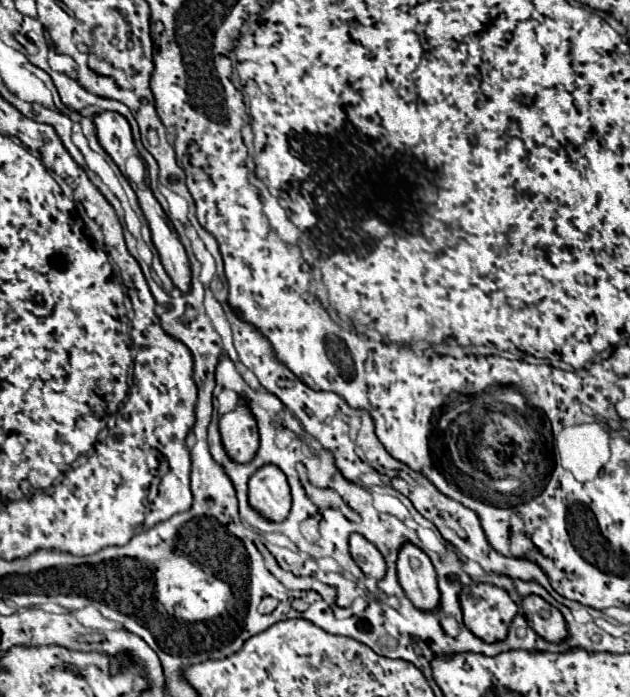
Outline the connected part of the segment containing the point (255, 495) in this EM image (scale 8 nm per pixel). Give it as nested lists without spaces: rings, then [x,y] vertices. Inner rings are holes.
[[[265,465],[249,479],[249,505],[269,521],[285,521],[291,493],[285,475],[275,465]]]

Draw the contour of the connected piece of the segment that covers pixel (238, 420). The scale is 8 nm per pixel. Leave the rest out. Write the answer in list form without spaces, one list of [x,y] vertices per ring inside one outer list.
[[[245,399],[239,407],[219,419],[219,433],[227,455],[235,463],[249,463],[259,449],[259,433],[255,417],[251,415]]]

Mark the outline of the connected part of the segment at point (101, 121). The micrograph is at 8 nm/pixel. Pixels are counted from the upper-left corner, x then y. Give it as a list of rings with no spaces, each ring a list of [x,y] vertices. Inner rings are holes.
[[[103,111],[95,115],[95,129],[97,129],[97,139],[101,147],[107,151],[107,155],[115,161],[119,169],[125,167],[127,157],[139,155],[133,143],[131,127],[123,115],[113,111]]]

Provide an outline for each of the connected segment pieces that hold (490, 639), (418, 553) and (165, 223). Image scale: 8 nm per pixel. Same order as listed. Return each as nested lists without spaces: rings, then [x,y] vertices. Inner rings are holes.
[[[477,583],[461,591],[461,607],[465,615],[465,625],[473,635],[485,643],[497,643],[505,639],[509,623],[517,615],[517,605],[499,587]]]
[[[403,545],[397,559],[397,575],[403,591],[411,603],[421,611],[435,611],[439,607],[437,573],[431,559],[415,545]]]
[[[143,183],[141,187],[133,185],[139,205],[145,213],[145,219],[151,227],[151,237],[153,237],[153,245],[161,257],[161,263],[167,271],[167,275],[171,277],[173,285],[181,291],[181,293],[189,293],[191,291],[191,267],[189,267],[189,259],[187,253],[183,249],[183,245],[177,239],[177,233],[171,227],[169,217],[165,215],[165,211],[161,209],[161,205],[157,203],[157,199],[153,197],[151,189],[147,183]]]

